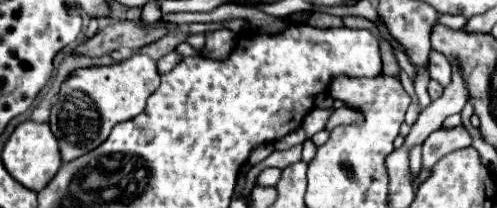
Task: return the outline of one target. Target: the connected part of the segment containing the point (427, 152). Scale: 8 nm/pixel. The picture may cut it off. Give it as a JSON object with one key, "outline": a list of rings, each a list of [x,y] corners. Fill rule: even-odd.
{"outline":[[[441,127],[424,141],[422,145],[422,165],[424,167],[434,167],[440,157],[446,153],[458,149],[458,147],[468,147],[472,145],[472,137],[467,130],[444,129]]]}

